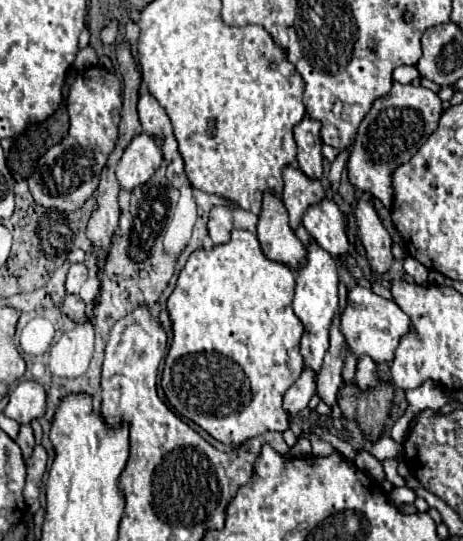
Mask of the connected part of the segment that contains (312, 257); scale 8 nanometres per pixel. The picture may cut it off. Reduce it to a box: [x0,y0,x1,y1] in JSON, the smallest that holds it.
[293,240,337,372]

